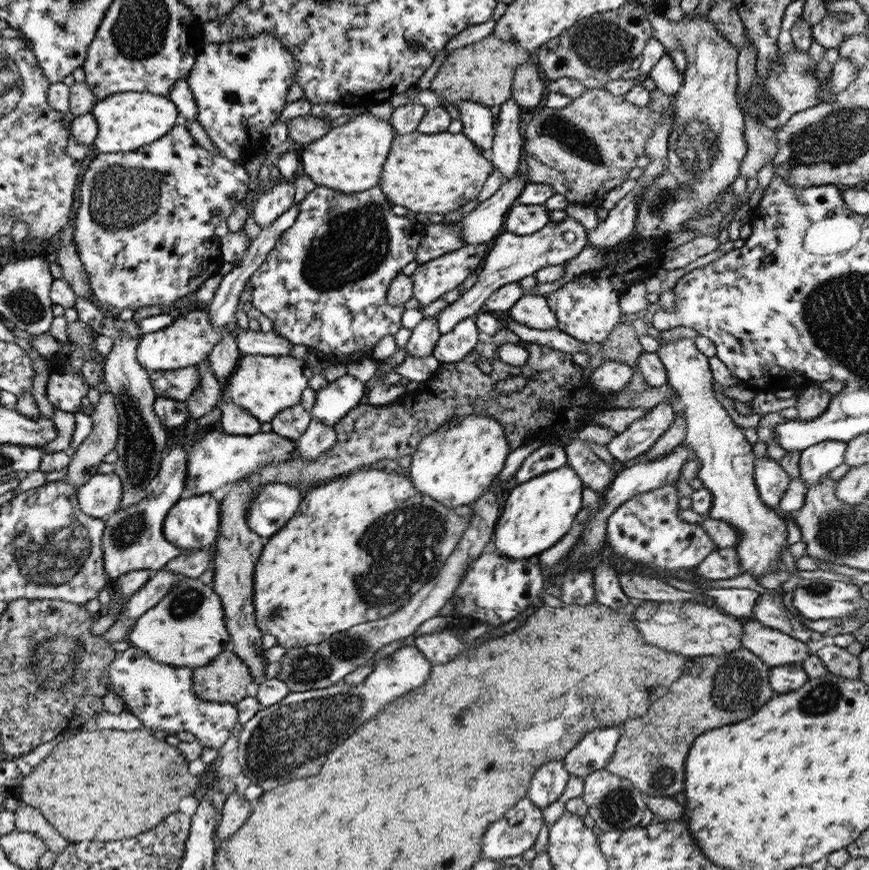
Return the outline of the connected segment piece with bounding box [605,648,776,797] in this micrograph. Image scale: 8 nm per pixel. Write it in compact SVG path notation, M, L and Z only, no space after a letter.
M740 648L720 656L688 657L682 678L672 684L665 696L650 705L649 712L640 718L624 723L624 734L618 739L616 751L605 766L614 776L630 781L643 794L653 797L670 797L679 794L685 781L685 762L694 738L708 728L718 728L724 724L740 722L758 712L772 697L776 696L769 684L771 667L762 662L756 654Z

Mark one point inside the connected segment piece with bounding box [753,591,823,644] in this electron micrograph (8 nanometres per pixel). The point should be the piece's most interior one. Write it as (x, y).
(769, 611)

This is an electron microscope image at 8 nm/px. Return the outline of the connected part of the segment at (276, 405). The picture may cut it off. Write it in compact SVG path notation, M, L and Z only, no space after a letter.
M241 355L233 374L229 377L227 395L234 406L244 408L261 423L270 422L278 412L300 405L300 396L308 388L312 371L302 359L290 356Z

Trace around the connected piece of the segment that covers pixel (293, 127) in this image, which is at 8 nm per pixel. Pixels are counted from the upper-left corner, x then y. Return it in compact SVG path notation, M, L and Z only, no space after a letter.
M311 114L298 116L283 122L288 130L288 138L296 141L301 148L305 144L315 142L332 129L331 120L314 117Z

